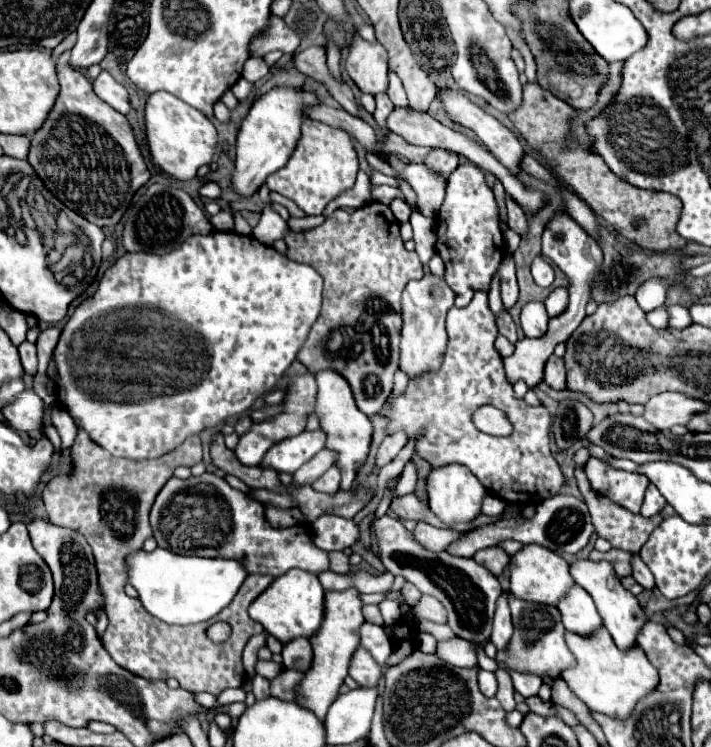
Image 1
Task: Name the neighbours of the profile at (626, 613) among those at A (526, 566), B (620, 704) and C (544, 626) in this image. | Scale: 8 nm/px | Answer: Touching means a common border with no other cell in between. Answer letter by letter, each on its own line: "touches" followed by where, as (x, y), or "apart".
A: touches (571, 575)
B: touches (615, 643)
C: apart

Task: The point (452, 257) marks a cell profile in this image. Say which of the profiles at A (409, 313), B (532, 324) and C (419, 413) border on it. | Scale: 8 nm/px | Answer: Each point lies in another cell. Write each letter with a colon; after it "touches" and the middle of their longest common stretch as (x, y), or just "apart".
A: touches (450, 289)
B: apart
C: touches (471, 299)

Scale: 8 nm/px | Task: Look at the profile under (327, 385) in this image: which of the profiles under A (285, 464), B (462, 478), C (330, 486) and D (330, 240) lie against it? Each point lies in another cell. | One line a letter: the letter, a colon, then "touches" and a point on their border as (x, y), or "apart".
A: touches (326, 435)
B: apart
C: touches (341, 474)
D: touches (350, 388)

